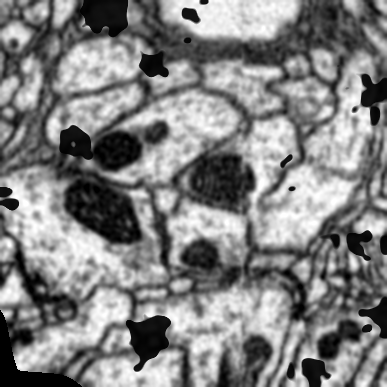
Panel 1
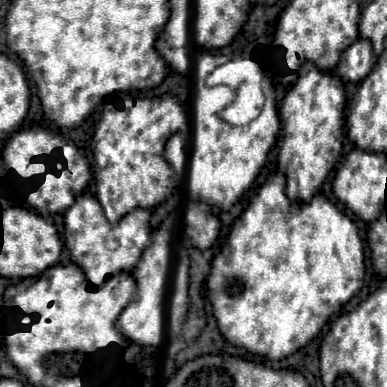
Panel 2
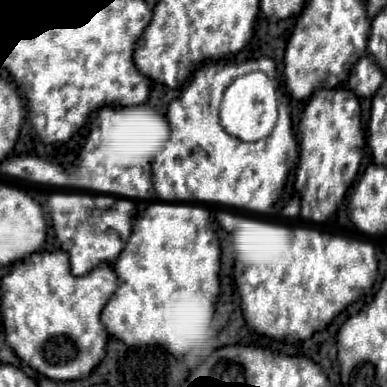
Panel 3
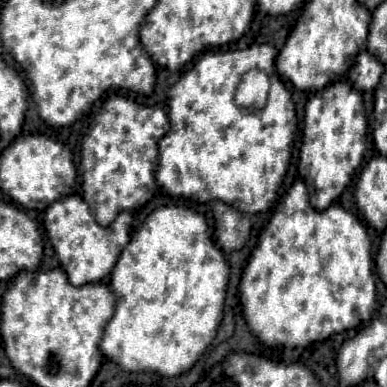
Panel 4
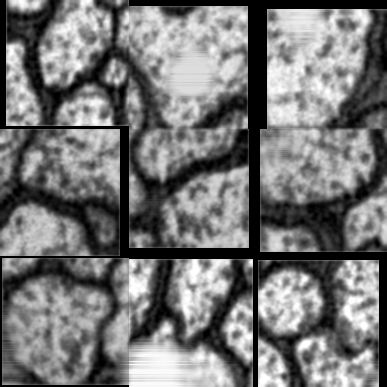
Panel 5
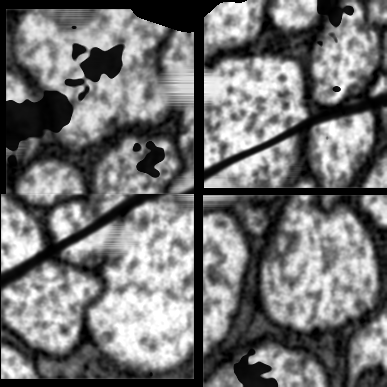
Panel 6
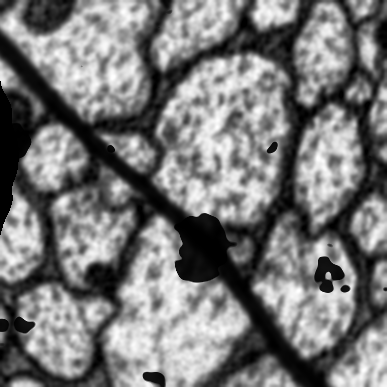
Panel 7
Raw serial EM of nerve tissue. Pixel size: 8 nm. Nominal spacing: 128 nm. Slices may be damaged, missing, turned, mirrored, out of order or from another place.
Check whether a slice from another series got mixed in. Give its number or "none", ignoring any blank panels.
1

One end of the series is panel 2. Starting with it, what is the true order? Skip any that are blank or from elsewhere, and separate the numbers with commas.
2, 3, 4, 5, 6, 7

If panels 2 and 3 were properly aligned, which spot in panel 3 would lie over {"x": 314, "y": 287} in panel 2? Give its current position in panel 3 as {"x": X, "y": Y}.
{"x": 330, "y": 268}

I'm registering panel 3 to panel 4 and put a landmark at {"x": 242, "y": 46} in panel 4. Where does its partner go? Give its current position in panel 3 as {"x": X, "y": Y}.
{"x": 240, "y": 57}

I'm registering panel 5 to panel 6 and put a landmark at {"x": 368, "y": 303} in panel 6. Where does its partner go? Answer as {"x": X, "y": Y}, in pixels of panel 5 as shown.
{"x": 365, "y": 178}

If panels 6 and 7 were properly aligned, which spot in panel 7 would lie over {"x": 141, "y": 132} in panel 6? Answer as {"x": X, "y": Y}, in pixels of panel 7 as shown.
{"x": 114, "y": 122}

